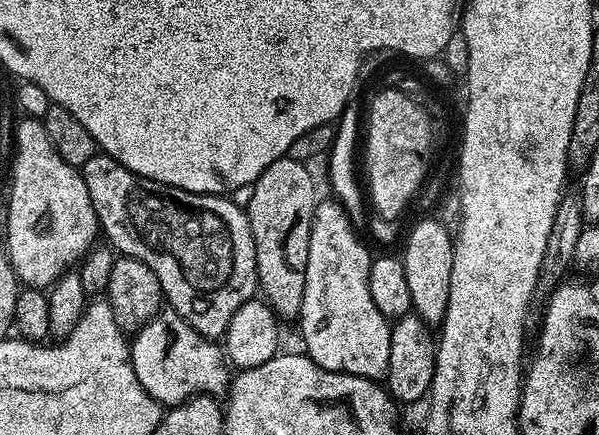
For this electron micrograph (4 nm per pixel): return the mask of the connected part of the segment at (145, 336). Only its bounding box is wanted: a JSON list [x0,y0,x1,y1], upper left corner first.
[129,309,233,407]

